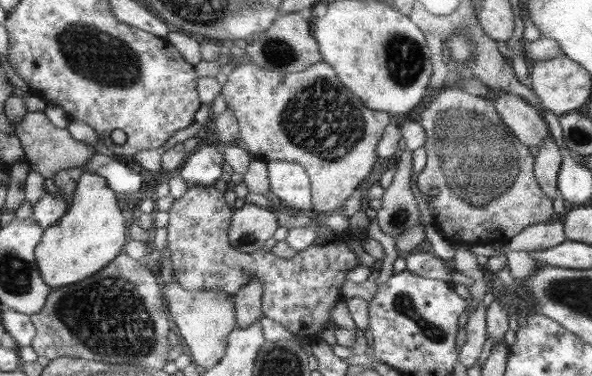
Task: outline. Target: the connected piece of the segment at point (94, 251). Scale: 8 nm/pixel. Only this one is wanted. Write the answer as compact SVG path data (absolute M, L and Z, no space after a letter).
M84 169L78 179L76 192L69 200L68 210L61 216L59 221L44 230L40 242L35 247L34 255L37 268L41 272L41 278L52 290L62 286L72 285L96 275L102 271L113 259L117 258L123 251L124 245L128 242L128 219L129 215L122 209L122 202L105 181L105 178Z

